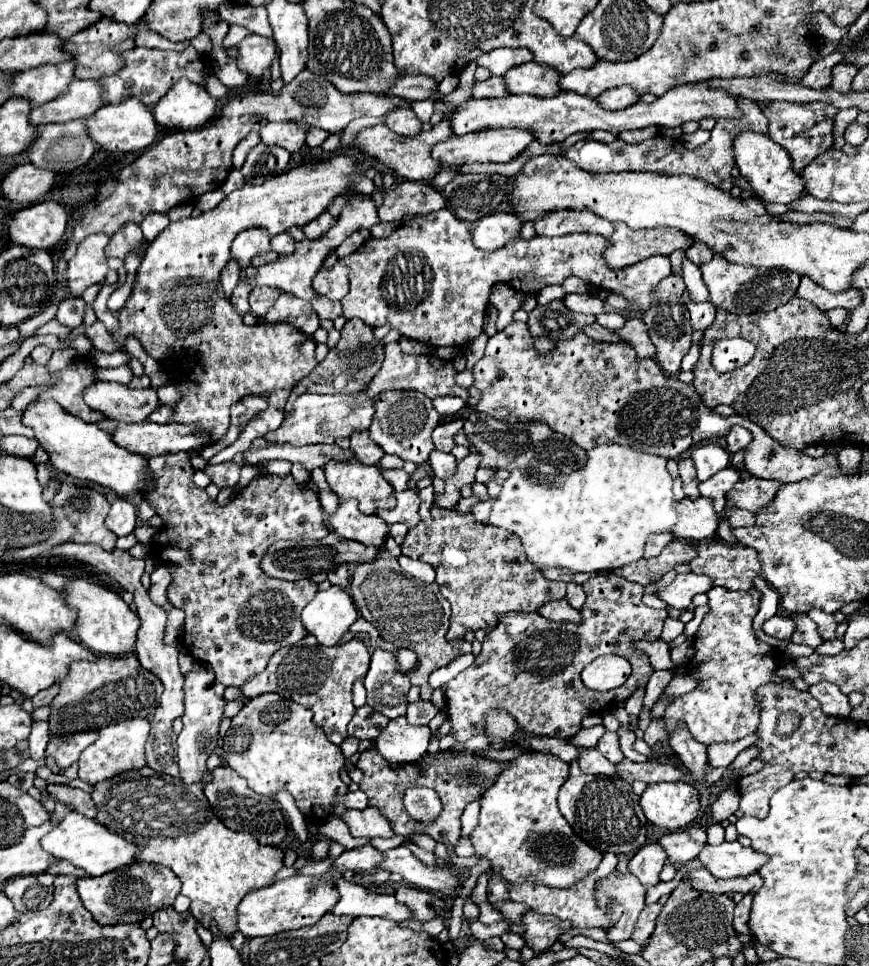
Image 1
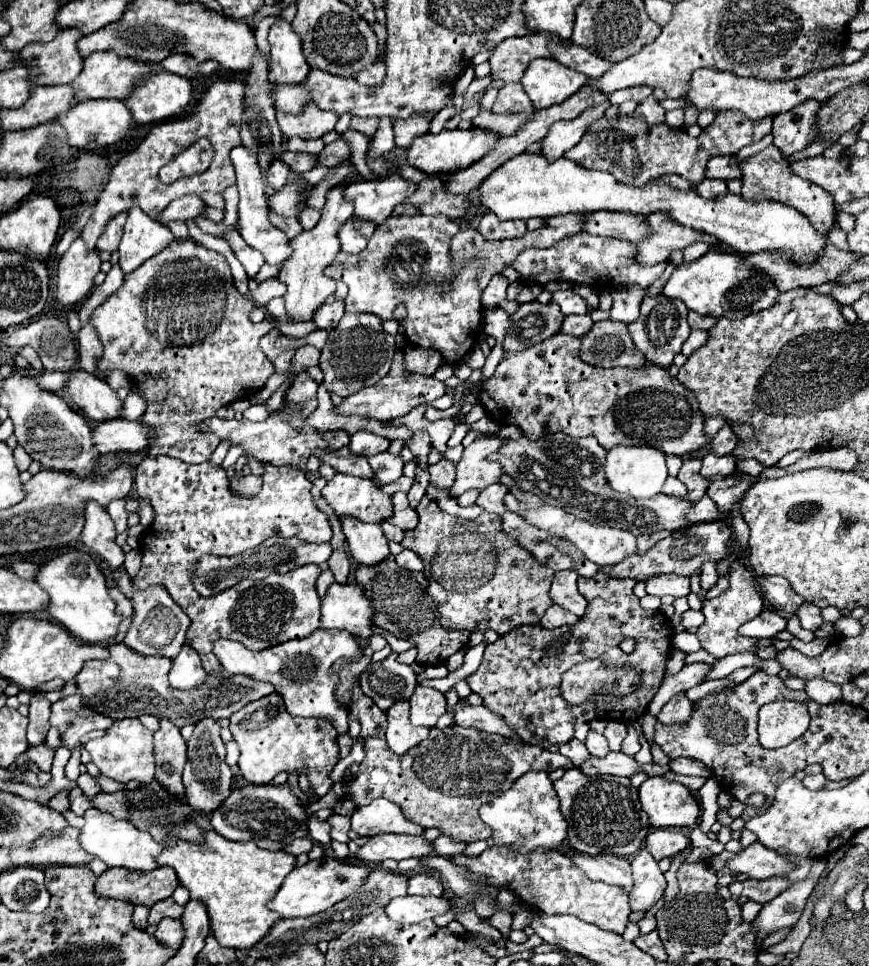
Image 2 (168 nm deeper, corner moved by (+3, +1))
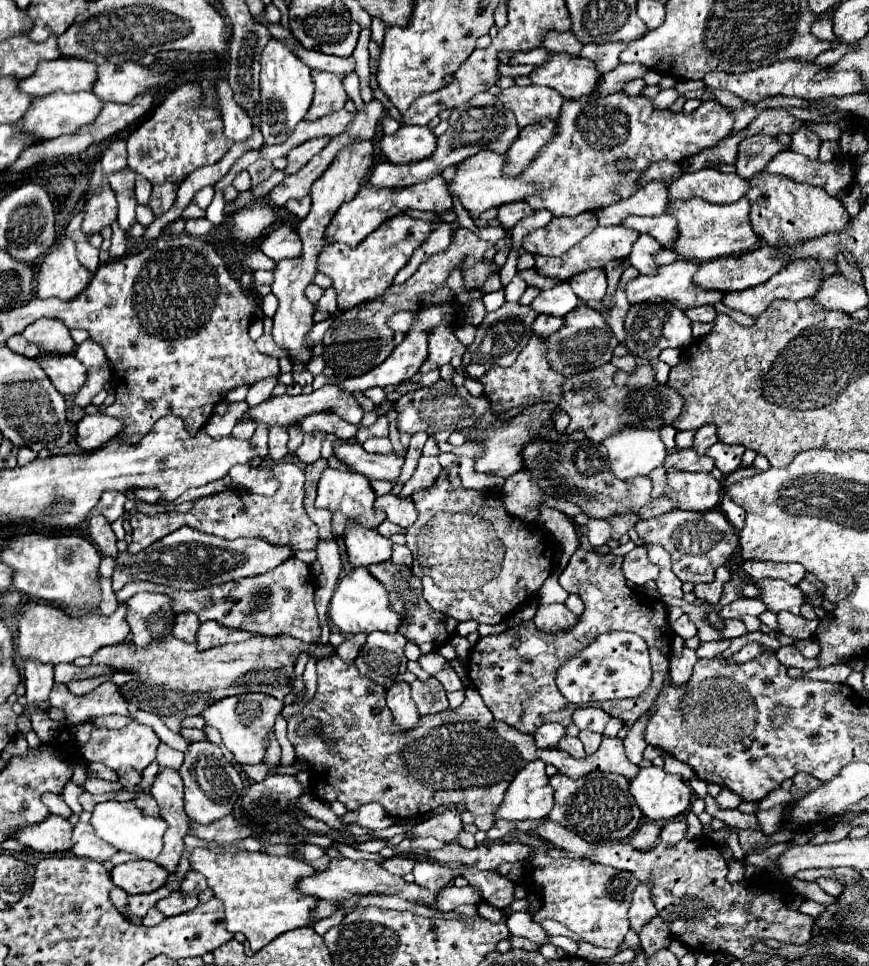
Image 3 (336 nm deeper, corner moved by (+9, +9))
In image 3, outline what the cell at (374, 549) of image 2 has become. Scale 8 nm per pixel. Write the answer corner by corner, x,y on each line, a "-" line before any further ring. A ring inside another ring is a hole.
349,525
343,539
347,545
349,563
353,567
369,567
371,563
383,563
391,559
391,539
379,535
375,529

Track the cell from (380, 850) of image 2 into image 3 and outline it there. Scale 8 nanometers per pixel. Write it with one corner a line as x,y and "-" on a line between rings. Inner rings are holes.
451,809
437,817
429,817
409,831
409,837
435,837
441,843
455,843
457,835
463,831
459,811

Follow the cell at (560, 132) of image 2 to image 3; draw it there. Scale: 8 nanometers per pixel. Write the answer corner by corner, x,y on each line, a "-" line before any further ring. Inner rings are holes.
543,119
535,125
527,125
519,131
519,137
515,139
515,143
509,147
509,151
505,153
505,167
503,167
503,175
505,177
517,177
527,163
531,163
535,159
535,155
539,153
539,149
555,135
555,121

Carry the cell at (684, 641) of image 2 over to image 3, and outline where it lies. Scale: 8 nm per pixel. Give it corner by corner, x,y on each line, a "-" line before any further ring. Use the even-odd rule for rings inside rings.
729,639
715,641
715,643
701,643
701,647
697,649
697,657
717,657
717,655
721,655
729,645
731,645

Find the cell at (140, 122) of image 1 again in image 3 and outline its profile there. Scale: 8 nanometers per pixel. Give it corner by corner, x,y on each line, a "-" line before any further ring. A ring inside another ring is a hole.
91,91
85,93
51,93
47,97
35,97
21,119
21,129
33,135
37,141
55,139
59,135
75,133
79,127
91,123
103,107
103,101
97,99

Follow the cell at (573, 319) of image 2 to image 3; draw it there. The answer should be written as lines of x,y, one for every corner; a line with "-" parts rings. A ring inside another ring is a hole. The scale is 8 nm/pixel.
539,315
533,323
533,333
535,335
541,335
541,337
547,337
551,333
555,333
559,327
563,325
563,319
559,317
545,317
545,315

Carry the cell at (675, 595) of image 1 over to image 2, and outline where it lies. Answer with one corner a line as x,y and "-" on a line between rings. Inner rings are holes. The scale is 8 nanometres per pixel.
661,575
657,579
647,581
647,593
649,595
673,595
673,597
687,597
691,593
689,589
689,577
679,575

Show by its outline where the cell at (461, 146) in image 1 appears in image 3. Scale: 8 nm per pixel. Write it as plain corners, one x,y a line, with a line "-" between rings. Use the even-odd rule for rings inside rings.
401,125
397,133
383,137
379,147
391,163
419,161
435,149
435,135
427,127

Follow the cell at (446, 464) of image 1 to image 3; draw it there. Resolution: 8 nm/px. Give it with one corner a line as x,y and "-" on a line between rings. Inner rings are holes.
421,457
419,459
419,465
415,469
415,473
411,475
411,479
403,485
401,493
397,497
403,497
403,499
409,499
415,491
421,491
421,489
429,489
435,485
435,479
441,471
441,465
437,461
437,457

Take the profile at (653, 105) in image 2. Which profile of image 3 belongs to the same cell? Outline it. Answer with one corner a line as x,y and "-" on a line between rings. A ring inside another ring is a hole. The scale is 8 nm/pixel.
671,87
671,89
663,89
663,91
655,97
655,107
659,107
659,109
667,109
667,107
671,107
671,105
677,101
677,97
679,97
679,91
677,91
675,87

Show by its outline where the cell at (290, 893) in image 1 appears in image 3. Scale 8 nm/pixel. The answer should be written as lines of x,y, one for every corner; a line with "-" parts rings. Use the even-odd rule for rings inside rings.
351,859
331,861
327,871
301,879
297,883
297,887
305,895
313,895
317,899
327,899
327,901
343,901
343,899
349,899
349,897
355,897
355,895
399,895
405,901
419,903
419,905
425,905
425,907
433,907
433,903
437,899
437,893
431,893
431,891
419,887
417,883
407,883
403,877
391,875
389,871
385,871
383,867
379,867
373,861
351,861

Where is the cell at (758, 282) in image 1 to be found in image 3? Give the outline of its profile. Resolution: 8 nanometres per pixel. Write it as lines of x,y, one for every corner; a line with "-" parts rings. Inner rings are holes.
677,259
677,261
671,263
671,265
659,267
655,275
639,275
639,277
631,279
631,281
627,283
627,287
625,287
627,299
629,299
631,305
637,305
637,303
643,303
643,301
647,301
647,299
661,297
663,301
669,301
669,303
673,303
675,307
679,307
679,309
683,309
683,311
687,311
687,309
691,309
691,307
707,305
707,303
711,303
711,305
719,303
719,301
723,299
723,293
715,293
715,291
707,293
707,291
701,291
699,287
695,287
695,283
693,283
695,269
699,269
699,263
689,261
689,259

